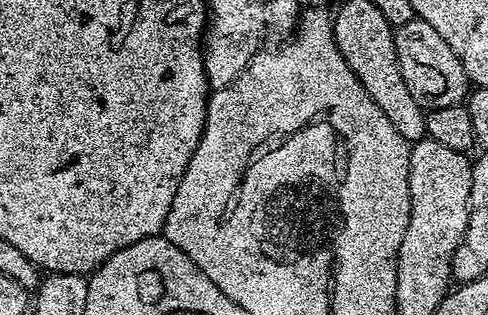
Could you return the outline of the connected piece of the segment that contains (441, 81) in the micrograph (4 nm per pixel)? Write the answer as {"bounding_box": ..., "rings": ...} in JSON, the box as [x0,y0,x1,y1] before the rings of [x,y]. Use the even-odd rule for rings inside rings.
{"bounding_box":[394,18,470,111],"rings":[[[414,18],[406,21],[406,25],[395,28],[394,49],[398,53],[398,69],[402,73],[402,81],[406,81],[406,89],[410,89],[410,97],[418,101],[418,105],[433,111],[443,107],[455,107],[465,102],[470,91],[470,80],[466,69],[462,69],[462,61],[438,37],[438,32],[426,21]]]}

